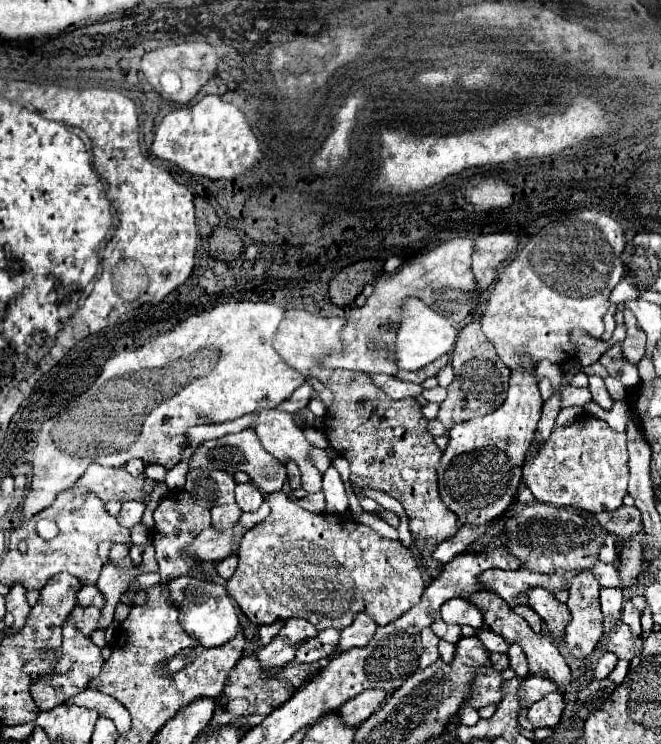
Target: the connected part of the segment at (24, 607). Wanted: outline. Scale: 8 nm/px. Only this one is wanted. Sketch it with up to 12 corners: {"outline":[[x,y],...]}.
{"outline":[[10,586],[6,610],[20,630],[30,612],[26,588]]}

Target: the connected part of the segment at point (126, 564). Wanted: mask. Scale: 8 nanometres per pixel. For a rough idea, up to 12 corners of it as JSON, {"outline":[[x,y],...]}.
{"outline":[[114,544],[110,560],[122,568],[130,568],[130,546]]}

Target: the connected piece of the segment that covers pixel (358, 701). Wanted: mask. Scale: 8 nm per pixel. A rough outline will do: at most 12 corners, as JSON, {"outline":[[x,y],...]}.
{"outline":[[364,690],[340,708],[342,722],[360,726],[386,700]]}

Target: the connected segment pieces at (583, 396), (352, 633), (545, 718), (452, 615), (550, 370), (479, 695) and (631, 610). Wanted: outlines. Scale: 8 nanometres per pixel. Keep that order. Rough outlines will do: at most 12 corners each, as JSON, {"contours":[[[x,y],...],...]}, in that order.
{"contours":[[[568,386],[562,408],[584,406],[592,400],[588,388]],[[360,612],[342,630],[342,642],[334,656],[372,640],[376,622]],[[564,696],[534,702],[528,720],[534,728],[554,728],[564,712]],[[464,598],[440,608],[446,624],[482,628],[482,612]],[[540,360],[536,376],[548,378],[552,390],[558,392],[562,386],[560,366],[550,360]],[[478,668],[478,680],[464,706],[498,704],[502,678],[494,668]],[[630,600],[624,604],[626,618],[634,636],[642,634],[640,612]]]}

